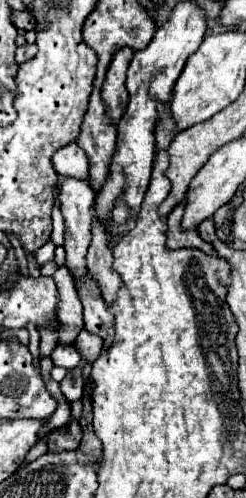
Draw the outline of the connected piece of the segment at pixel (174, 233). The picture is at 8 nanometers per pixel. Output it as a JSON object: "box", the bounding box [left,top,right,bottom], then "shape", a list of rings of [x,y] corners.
{"box":[168,200,214,254],"shape":[[[182,200],[170,214],[168,214],[168,248],[198,248],[206,254],[214,254],[212,244],[204,242],[198,234],[198,230],[184,230],[182,228],[182,214],[184,214],[186,202]]]}

